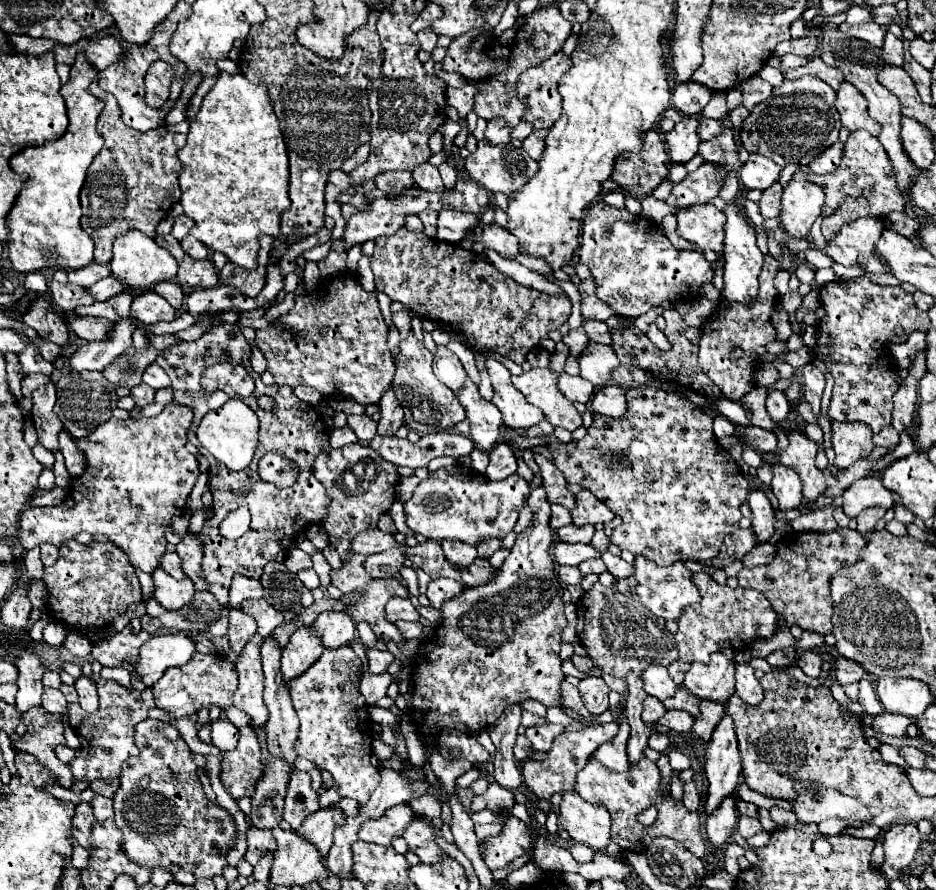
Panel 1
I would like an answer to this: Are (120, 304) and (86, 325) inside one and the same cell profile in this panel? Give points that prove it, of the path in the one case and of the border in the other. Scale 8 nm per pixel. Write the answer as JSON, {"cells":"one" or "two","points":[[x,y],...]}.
{"cells":"two","points":[[73,313],[82,316],[102,317],[106,318],[106,320],[109,320],[113,323]]}

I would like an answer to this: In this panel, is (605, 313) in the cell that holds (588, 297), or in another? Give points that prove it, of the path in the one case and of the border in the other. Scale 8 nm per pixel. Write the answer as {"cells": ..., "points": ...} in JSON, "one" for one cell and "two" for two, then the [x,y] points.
{"cells":"one","points":[[593,308]]}

